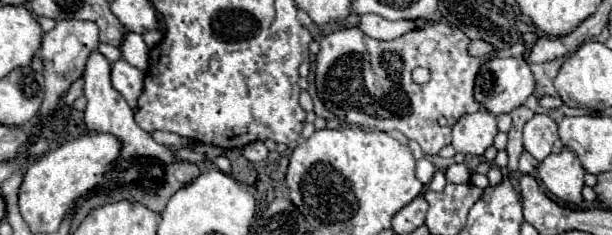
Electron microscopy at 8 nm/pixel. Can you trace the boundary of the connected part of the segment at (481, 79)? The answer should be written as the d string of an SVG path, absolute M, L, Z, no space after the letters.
M492 58L482 64L476 76L474 98L480 102L482 108L498 116L522 106L532 92L534 92L534 76L524 58Z

